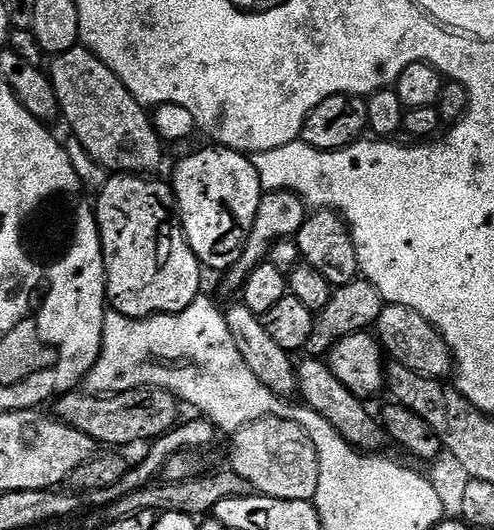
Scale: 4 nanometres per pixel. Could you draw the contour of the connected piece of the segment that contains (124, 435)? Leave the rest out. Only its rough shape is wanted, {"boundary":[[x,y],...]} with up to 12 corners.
{"boundary":[[163,387],[67,393],[53,414],[95,444],[126,449],[179,426]]}

